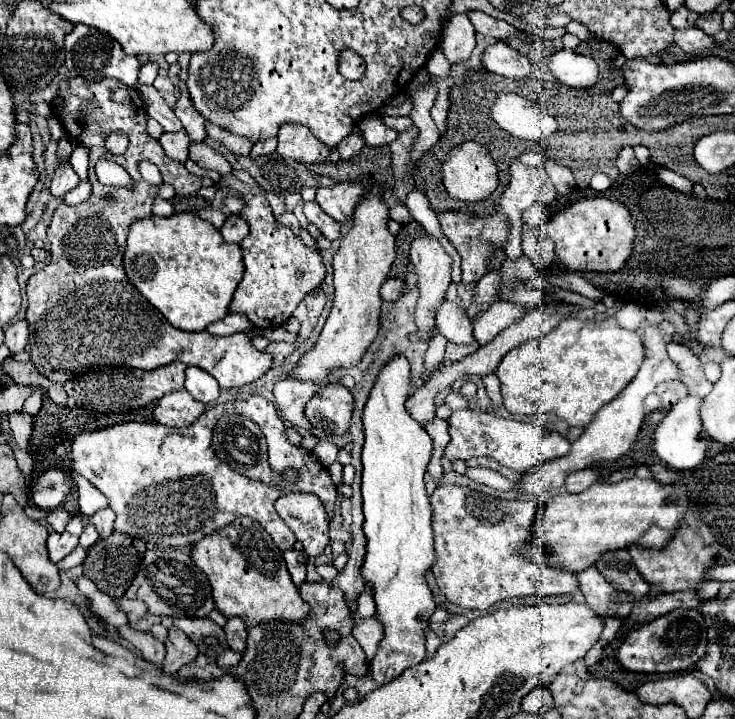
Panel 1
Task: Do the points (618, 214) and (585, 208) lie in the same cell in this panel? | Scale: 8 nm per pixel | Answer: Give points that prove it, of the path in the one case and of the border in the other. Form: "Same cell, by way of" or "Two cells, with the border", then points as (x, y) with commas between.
Same cell, by way of (602, 207)

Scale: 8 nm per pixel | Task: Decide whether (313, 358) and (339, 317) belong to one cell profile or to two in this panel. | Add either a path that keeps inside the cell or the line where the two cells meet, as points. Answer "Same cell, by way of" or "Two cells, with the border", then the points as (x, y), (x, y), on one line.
Same cell, by way of (328, 336)

